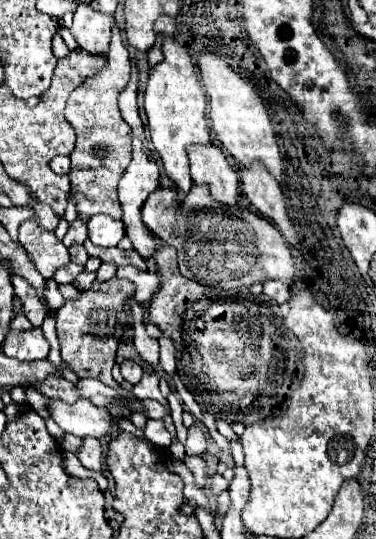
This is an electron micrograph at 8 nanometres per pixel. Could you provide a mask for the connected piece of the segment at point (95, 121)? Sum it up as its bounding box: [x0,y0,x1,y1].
[65,27,131,221]

